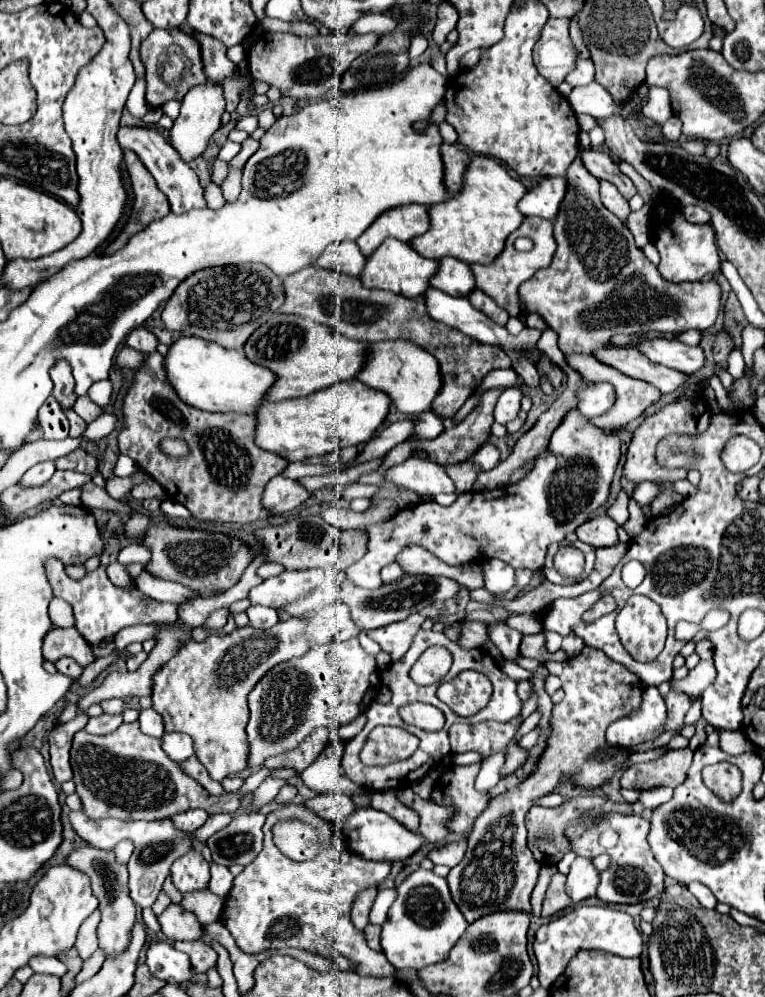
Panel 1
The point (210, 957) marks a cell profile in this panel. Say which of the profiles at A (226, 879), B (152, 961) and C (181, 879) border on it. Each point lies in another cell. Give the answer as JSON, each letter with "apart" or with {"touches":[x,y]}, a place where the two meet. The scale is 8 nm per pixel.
{"A":"apart","B":{"touches":[185,954]},"C":"apart"}

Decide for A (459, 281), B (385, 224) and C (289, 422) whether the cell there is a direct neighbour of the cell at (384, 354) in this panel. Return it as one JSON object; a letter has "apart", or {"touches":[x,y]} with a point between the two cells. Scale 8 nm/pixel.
{"A":"apart","B":"apart","C":{"touches":[376,388]}}

